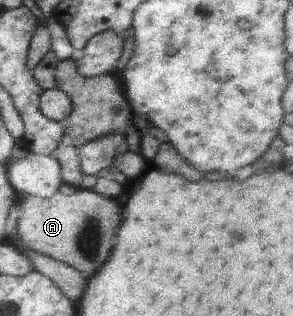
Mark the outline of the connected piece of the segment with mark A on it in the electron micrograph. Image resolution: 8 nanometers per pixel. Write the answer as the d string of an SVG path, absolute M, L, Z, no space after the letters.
M85 188L72 190L69 196L57 191L48 199L20 196L17 203L22 212L17 240L41 255L70 264L87 277L95 274L109 258L123 222L123 209L115 199Z

